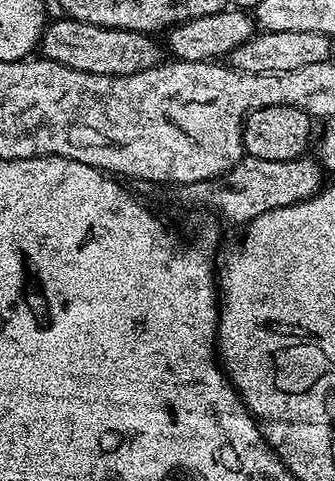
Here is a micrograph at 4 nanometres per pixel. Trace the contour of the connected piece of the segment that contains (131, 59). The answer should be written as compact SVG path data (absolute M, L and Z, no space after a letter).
M51 19L42 30L40 52L52 62L60 62L72 70L84 70L88 74L105 76L127 76L144 70L152 70L163 63L164 48L153 35L119 28L101 28L95 24L85 24L79 20Z

